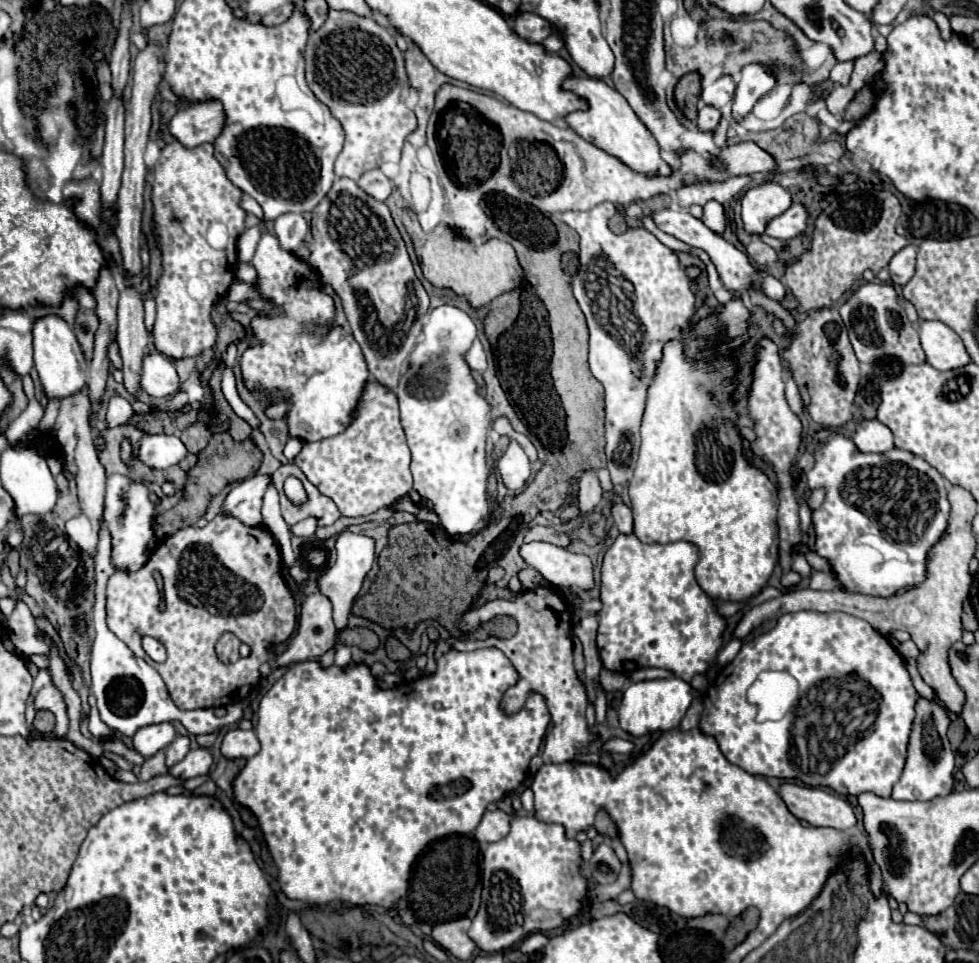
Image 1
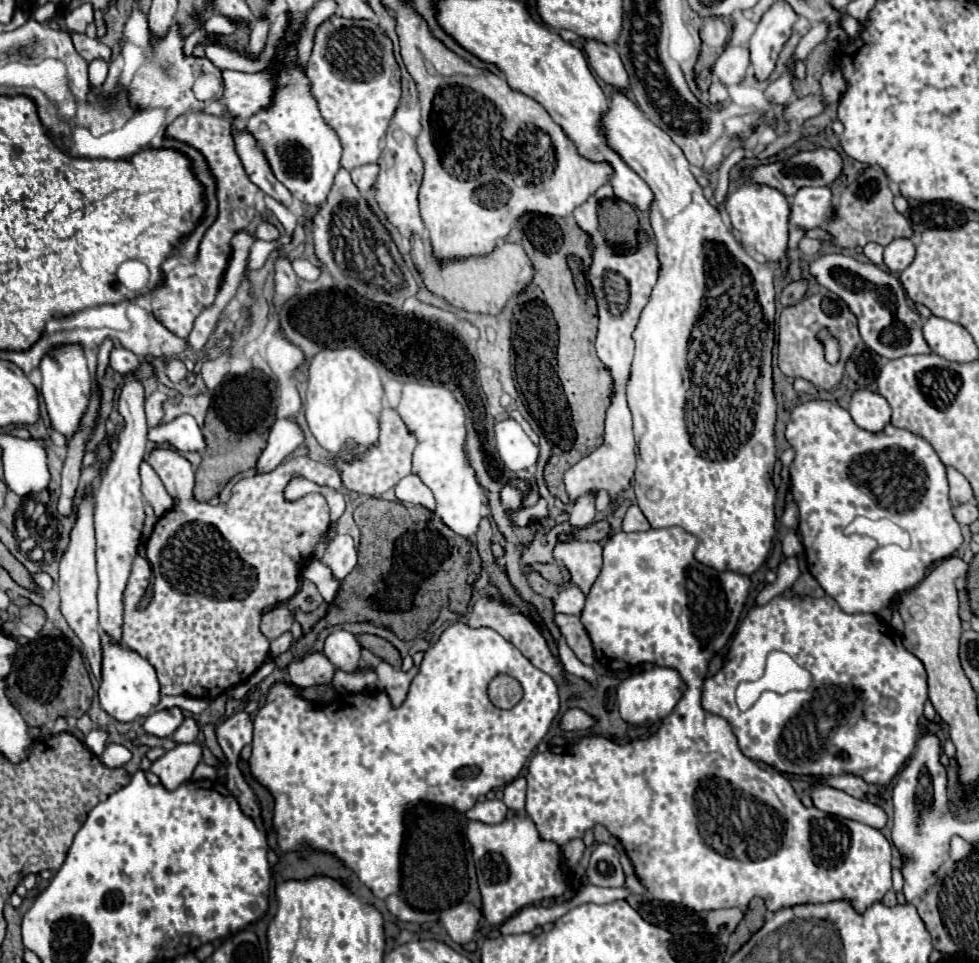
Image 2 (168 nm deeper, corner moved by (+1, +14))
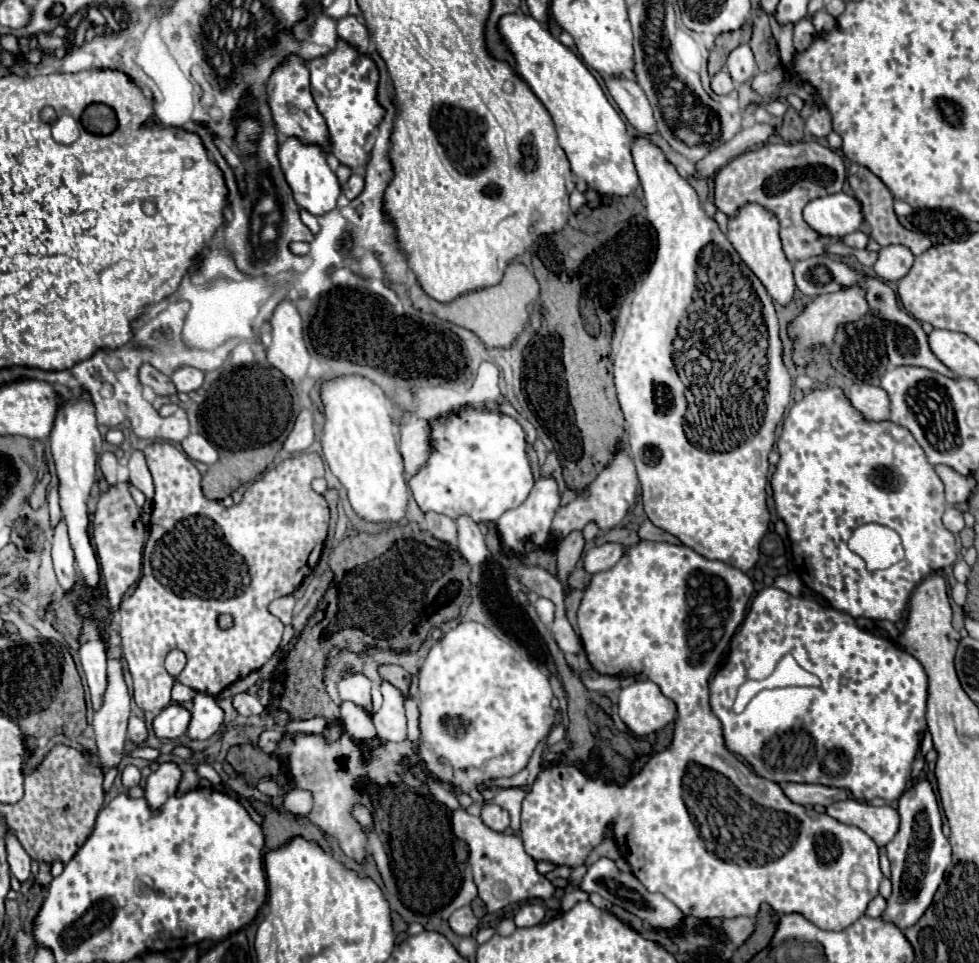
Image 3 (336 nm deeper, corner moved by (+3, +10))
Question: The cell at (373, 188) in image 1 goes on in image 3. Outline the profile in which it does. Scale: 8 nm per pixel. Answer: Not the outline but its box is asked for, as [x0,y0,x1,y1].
[342,174,364,200]

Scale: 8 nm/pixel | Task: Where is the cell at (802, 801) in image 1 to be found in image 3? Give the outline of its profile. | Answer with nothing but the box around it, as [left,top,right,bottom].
[826,798,900,848]

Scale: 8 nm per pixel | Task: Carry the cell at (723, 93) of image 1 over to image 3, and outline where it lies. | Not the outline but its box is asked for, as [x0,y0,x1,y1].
[726,44,756,84]

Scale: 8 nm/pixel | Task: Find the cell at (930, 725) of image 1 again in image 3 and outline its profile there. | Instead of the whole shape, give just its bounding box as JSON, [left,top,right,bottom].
[882,780,950,930]

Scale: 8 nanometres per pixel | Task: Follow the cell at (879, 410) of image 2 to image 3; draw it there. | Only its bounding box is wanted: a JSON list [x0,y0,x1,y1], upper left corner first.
[848,384,890,420]

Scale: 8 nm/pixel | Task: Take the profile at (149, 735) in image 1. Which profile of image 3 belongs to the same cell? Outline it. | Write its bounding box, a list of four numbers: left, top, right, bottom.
[154,704,190,738]

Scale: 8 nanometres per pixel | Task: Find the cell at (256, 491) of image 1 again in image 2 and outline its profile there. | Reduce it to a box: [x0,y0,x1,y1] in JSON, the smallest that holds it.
[256,418,304,474]

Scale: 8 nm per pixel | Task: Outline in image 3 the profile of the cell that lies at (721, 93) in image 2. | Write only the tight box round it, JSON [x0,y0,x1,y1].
[712,70,734,96]

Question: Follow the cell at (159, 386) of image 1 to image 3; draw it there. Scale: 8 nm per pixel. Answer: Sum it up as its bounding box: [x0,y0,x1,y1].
[172,368,204,392]

